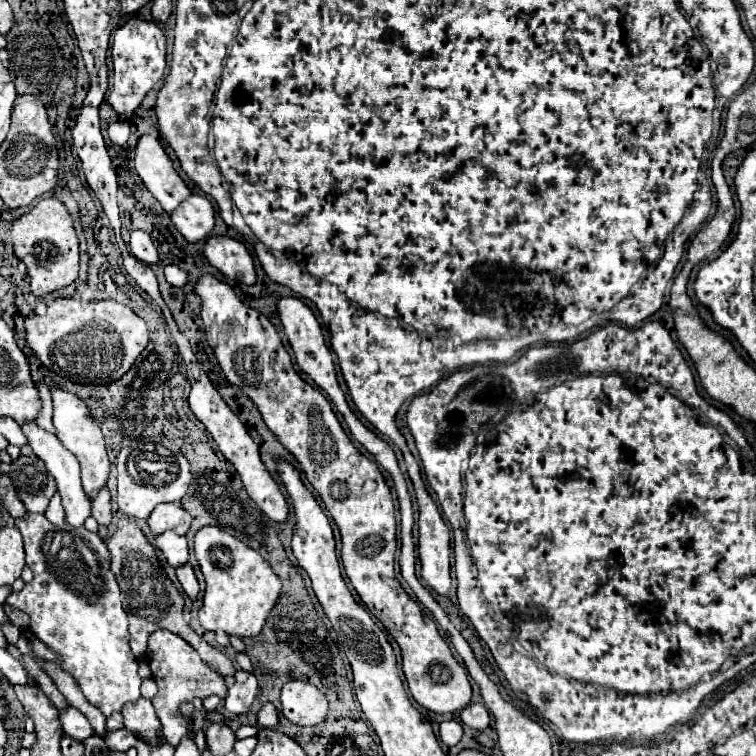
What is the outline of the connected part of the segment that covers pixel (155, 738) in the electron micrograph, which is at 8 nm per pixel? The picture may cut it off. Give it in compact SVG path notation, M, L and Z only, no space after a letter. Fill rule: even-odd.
M140 697L136 703L124 705L122 717L124 717L124 727L134 737L138 737L140 741L144 741L150 747L162 745L160 743L160 721L148 699Z

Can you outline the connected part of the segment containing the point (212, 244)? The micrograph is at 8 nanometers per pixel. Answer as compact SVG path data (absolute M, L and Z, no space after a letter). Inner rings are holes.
M212 235L212 237L208 237L208 241L204 245L204 255L226 277L236 279L244 285L256 283L254 259L248 253L244 243L240 243L232 237L214 237Z

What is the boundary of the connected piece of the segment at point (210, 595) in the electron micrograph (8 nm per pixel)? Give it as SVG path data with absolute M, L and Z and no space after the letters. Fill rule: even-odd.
M206 525L194 535L194 553L206 579L204 601L198 611L202 627L236 637L258 635L280 595L280 579L270 565L254 549L214 525Z

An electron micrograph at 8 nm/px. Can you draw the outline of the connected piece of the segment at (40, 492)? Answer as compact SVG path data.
M20 455L10 463L8 475L24 507L30 513L44 513L52 495L56 493L54 477L46 471L44 461L38 457Z

